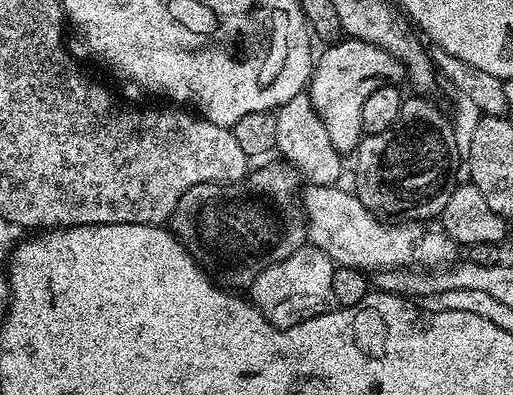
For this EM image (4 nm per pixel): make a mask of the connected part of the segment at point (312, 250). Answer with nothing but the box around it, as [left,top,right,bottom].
[249,245,336,327]

